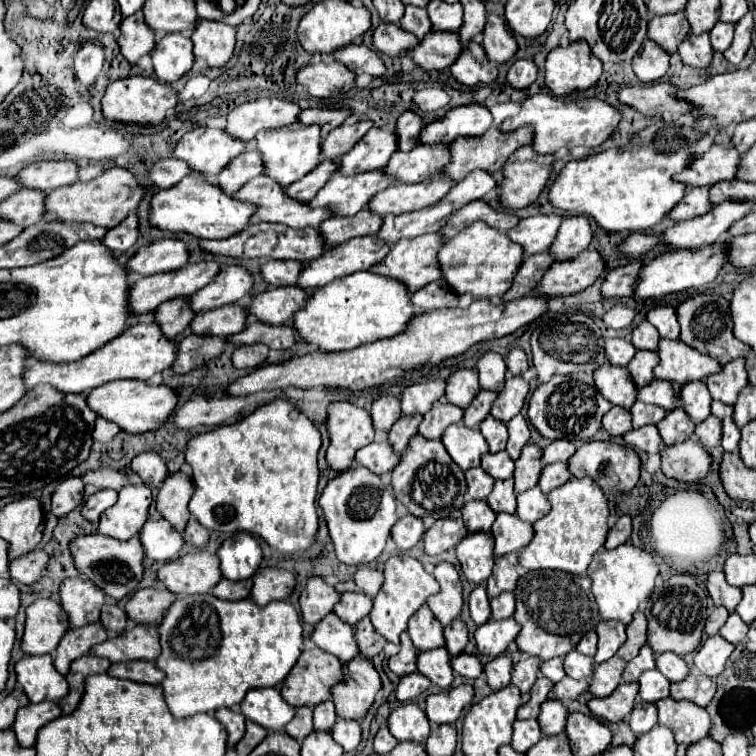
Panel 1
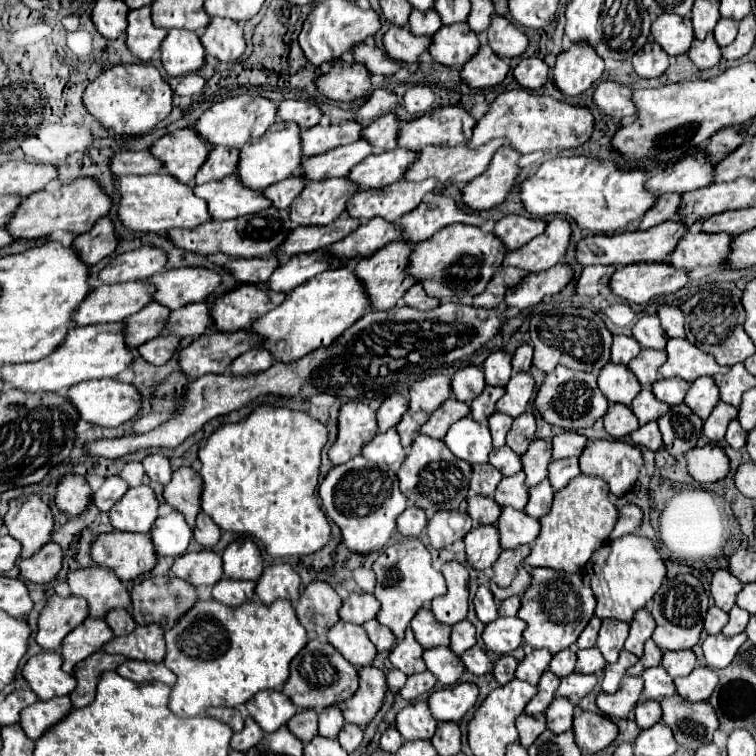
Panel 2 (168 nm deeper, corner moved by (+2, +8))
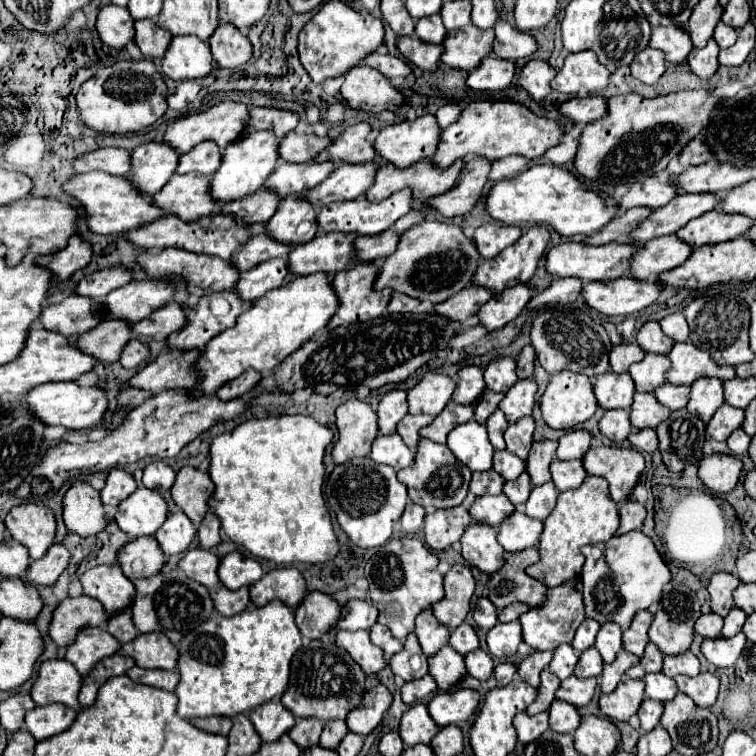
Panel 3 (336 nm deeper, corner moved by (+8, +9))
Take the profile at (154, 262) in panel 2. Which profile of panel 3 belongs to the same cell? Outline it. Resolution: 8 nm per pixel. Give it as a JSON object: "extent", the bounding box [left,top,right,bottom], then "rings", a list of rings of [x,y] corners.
{"extent":[75,267,131,299],"rings":[[[109,267],[109,269],[101,269],[95,271],[87,277],[83,277],[77,287],[75,293],[81,297],[91,297],[91,299],[101,299],[105,297],[109,291],[127,285],[131,281],[131,271],[123,269],[123,267]]]}

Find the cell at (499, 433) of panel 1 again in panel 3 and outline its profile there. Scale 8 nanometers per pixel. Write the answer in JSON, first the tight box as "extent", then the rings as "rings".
{"extent":[487,411,509,449],"rings":[[[495,411],[489,419],[487,419],[487,431],[489,431],[489,439],[493,443],[495,449],[505,449],[505,441],[503,441],[503,433],[509,427],[505,415],[501,411]]]}

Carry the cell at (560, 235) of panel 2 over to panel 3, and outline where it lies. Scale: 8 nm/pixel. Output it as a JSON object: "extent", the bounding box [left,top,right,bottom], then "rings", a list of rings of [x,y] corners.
{"extent":[473,225,549,293],"rings":[[[535,225],[535,227],[529,227],[529,231],[525,235],[521,235],[513,245],[509,245],[505,251],[501,251],[497,257],[493,259],[481,259],[481,265],[477,267],[477,273],[473,275],[473,285],[479,285],[479,287],[485,287],[485,289],[491,289],[493,293],[501,293],[503,289],[509,289],[513,285],[519,285],[519,283],[527,283],[535,269],[537,269],[537,263],[547,247],[547,241],[549,241],[549,233],[543,225]]]}

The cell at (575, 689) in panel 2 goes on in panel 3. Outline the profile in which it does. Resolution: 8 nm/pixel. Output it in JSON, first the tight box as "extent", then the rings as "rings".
{"extent":[557,677,597,707],"rings":[[[569,677],[561,683],[559,691],[557,691],[557,699],[567,701],[575,707],[585,707],[595,693],[597,687],[597,679],[577,679],[577,677]]]}

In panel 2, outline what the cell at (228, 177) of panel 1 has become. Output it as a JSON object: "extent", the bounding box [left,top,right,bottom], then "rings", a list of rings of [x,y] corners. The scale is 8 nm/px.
{"extent":[195,146,239,184],"rings":[[[213,146],[207,162],[197,172],[195,182],[205,184],[205,182],[221,180],[229,174],[235,174],[237,166],[239,166],[239,150],[229,148],[229,146]]]}

